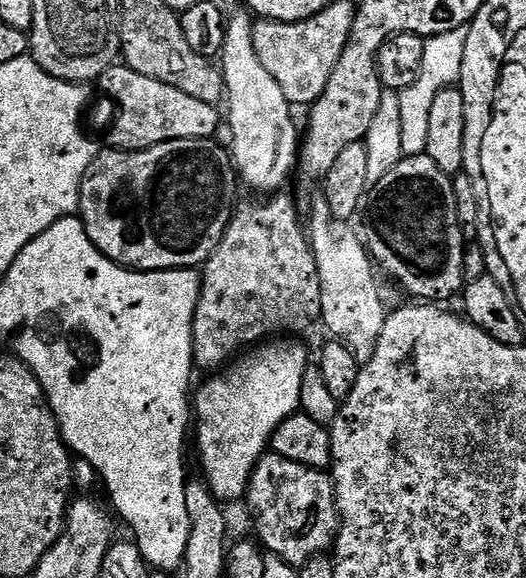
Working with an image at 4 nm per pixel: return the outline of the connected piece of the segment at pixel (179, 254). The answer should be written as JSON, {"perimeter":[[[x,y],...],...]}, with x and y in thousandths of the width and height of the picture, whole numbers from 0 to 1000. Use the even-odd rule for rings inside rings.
{"perimeter":[[[335,240],[270,261],[186,260],[154,315],[150,377],[154,388],[165,396],[165,410],[173,410],[177,422],[209,452],[224,455],[230,462],[243,462],[249,469],[342,469],[346,465],[380,464],[405,443],[405,433],[420,420],[420,412],[428,408],[428,398],[433,396],[435,381],[441,379],[447,363],[447,343],[443,344],[445,304],[439,301],[439,275],[430,256],[426,261],[424,256],[411,254],[409,249],[411,246],[405,240]]]}

